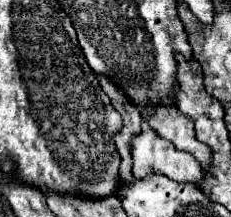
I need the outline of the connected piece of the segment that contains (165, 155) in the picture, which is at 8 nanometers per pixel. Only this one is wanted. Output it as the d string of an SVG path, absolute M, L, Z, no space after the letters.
M145 127L133 139L133 175L135 179L143 179L151 173L163 173L177 183L193 183L197 187L205 175L189 153L177 151L167 139Z

